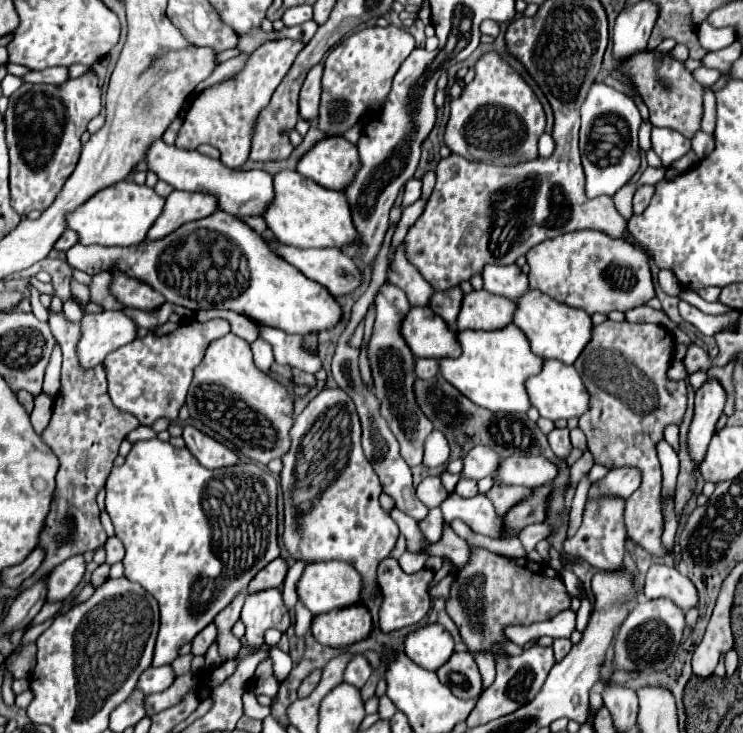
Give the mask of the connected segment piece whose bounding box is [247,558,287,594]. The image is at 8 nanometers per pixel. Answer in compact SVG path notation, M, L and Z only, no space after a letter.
M275 558L265 568L261 568L261 572L255 574L255 578L247 586L247 592L257 594L257 592L263 592L263 590L269 590L269 588L277 588L283 582L285 574L287 574L285 560Z

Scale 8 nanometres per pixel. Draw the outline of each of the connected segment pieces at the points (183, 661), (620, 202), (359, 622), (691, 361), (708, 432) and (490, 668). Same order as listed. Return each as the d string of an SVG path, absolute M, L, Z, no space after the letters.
M192 654L180 655L173 662L171 662L171 668L175 672L175 676L183 676L191 672L191 662L193 659Z
M627 184L627 186L623 186L615 196L613 196L613 200L615 200L615 206L617 206L617 210L619 210L619 214L625 218L625 220L629 220L631 216L633 216L633 206L631 206L631 198L633 198L633 192L635 192L635 184Z
M363 604L333 610L329 614L319 614L313 618L311 632L323 646L347 648L355 642L369 638L373 630L373 620Z
M695 342L687 346L687 354L685 354L685 366L689 370L689 374L693 374L695 370L709 370L713 364L713 360L707 356L707 350L703 350L701 346L697 346Z
M707 378L707 382L695 392L695 416L689 428L689 450L697 464L705 456L709 440L715 434L715 426L723 414L725 402L727 392L717 378Z
M488 651L479 652L474 657L483 680L483 691L494 681L496 675L495 661Z

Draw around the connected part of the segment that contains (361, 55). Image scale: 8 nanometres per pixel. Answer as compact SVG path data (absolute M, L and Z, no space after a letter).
M397 26L365 28L353 32L329 50L323 70L323 92L319 104L319 130L325 136L343 136L373 104L383 104L391 92L393 76L403 60L415 50L415 38Z

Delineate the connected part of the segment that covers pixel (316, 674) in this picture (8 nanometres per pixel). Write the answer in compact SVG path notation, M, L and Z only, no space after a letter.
M313 670L313 672L301 682L301 686L299 686L299 690L297 690L297 696L299 696L299 698L307 698L307 696L315 690L315 686L319 684L319 680L321 680L321 670Z

